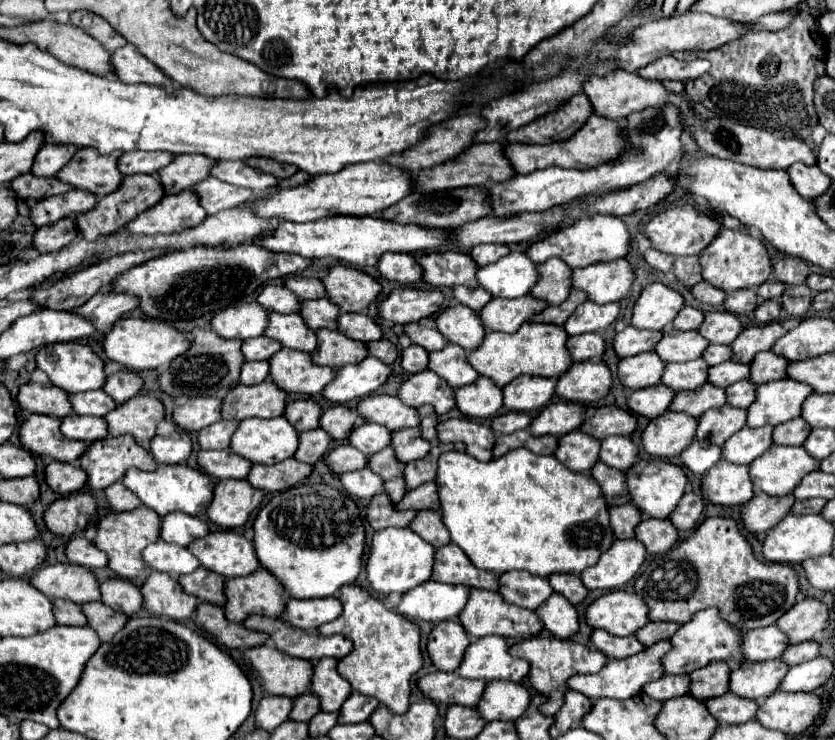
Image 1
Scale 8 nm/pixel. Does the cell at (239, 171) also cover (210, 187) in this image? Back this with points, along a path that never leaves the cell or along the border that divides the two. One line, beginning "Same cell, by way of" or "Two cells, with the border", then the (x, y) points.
Two cells, with the border (212, 175), (215, 178), (218, 178), (219, 180), (226, 182), (227, 184), (243, 187), (246, 189), (250, 189), (250, 191), (252, 191)

